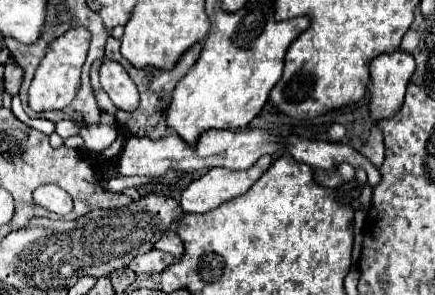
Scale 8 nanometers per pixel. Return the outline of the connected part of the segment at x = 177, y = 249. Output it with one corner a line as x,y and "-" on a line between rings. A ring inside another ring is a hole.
174,231
166,233
160,241
156,241
154,249
158,249
158,251
168,251
168,253
172,253
176,259
180,259
182,253
184,253
184,245
182,245
180,237
178,237

